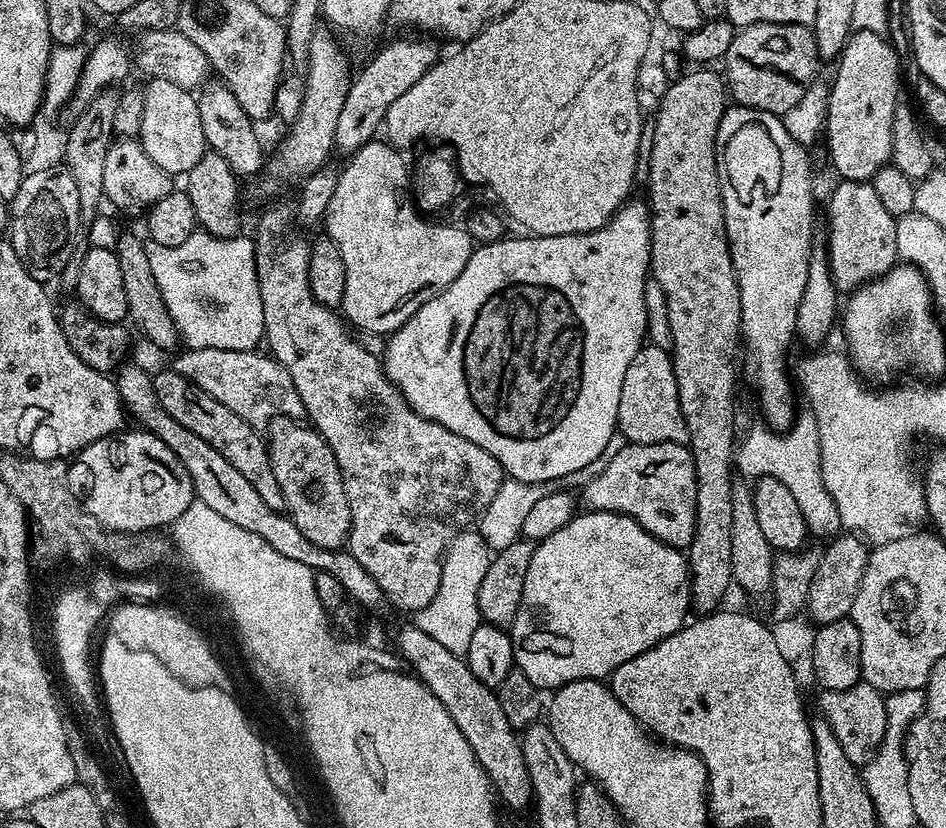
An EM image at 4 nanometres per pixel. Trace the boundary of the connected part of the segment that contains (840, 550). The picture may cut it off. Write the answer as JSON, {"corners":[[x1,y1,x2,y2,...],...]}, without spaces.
{"corners":[[840,534,827,541,828,549,819,553,816,568,812,571,812,581,806,590,806,612,812,615,813,625,819,626,847,620,851,617,854,598,862,585,870,548,855,534]]}

